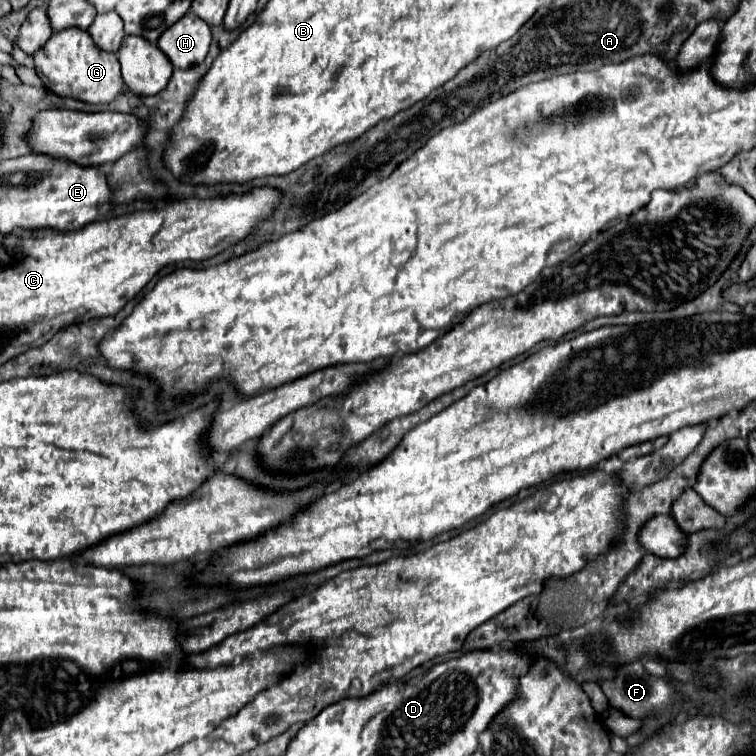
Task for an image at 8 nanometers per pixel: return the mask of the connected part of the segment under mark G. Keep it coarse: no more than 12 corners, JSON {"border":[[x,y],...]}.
{"border":[[68,27],[34,53],[44,87],[110,103],[124,81],[116,53]]}

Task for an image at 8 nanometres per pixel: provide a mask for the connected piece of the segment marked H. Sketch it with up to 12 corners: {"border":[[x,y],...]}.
{"border":[[194,13],[178,19],[158,47],[178,69],[204,61],[210,27]]}

